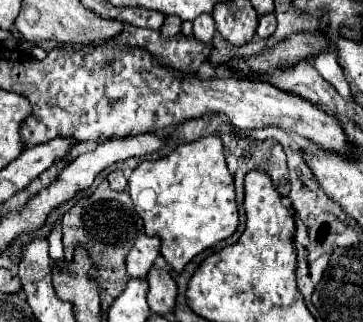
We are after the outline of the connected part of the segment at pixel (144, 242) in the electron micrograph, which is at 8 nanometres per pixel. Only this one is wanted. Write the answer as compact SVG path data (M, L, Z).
M140 235L126 257L126 267L130 277L146 277L152 269L156 257L160 255L160 239Z

